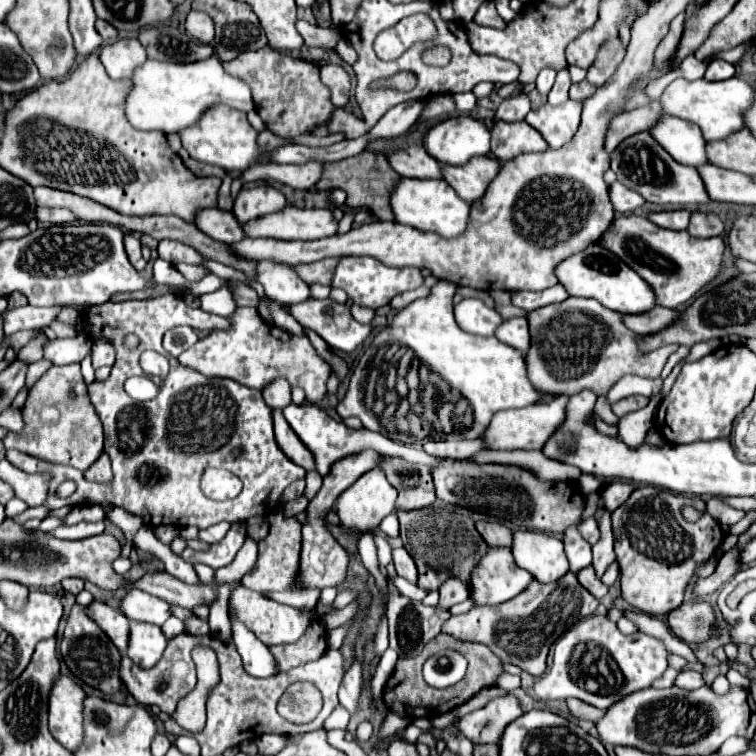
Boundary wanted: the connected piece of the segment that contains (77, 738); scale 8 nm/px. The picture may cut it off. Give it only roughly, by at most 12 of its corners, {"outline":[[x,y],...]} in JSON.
{"outline":[[60,676],[50,696],[52,736],[70,752],[84,742],[84,690]]}

